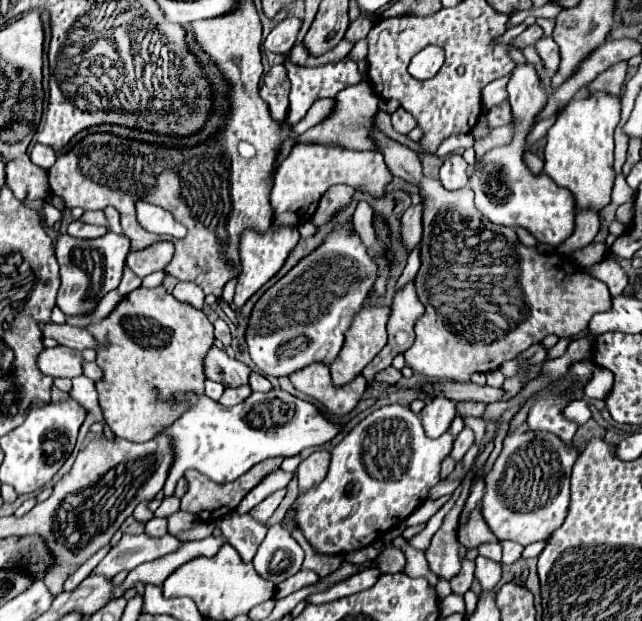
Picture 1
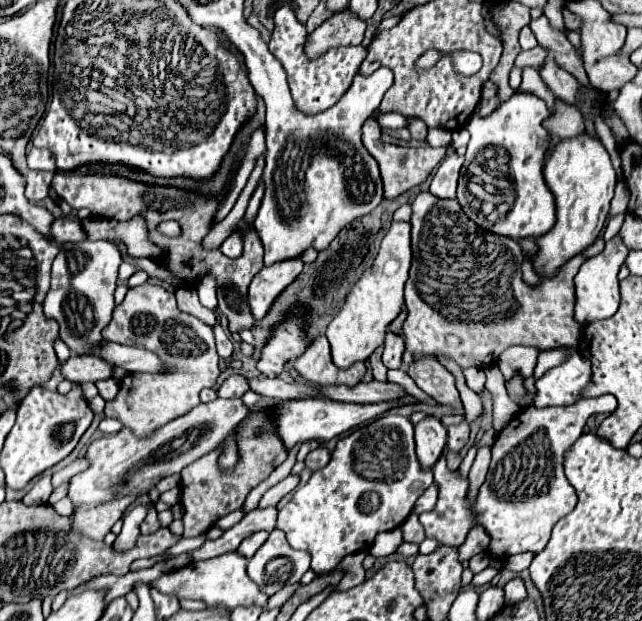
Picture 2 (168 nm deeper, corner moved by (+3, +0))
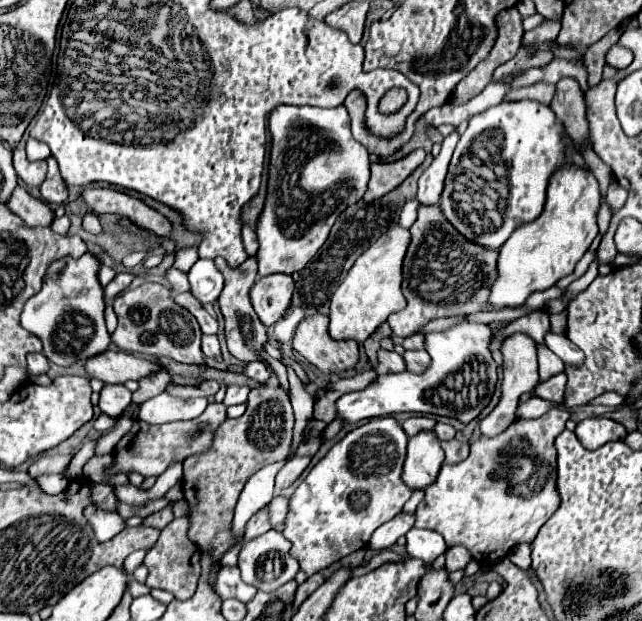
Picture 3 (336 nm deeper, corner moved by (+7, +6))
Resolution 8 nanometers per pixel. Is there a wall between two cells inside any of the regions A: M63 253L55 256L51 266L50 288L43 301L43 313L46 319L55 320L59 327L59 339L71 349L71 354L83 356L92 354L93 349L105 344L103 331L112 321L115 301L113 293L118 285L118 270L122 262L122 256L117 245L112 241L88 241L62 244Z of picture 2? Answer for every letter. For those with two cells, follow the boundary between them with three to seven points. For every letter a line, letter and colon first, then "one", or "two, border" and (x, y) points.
A: one

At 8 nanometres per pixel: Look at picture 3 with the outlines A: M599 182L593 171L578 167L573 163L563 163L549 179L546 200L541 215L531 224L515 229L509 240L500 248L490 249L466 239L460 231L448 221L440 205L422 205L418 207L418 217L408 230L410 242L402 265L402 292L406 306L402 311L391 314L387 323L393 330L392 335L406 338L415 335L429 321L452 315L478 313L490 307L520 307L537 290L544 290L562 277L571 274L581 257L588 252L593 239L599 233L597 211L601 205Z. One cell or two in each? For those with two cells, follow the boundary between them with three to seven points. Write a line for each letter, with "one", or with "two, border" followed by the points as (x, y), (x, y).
A: two, border (500, 248), (496, 264), (497, 276), (489, 286), (487, 299), (491, 306)

